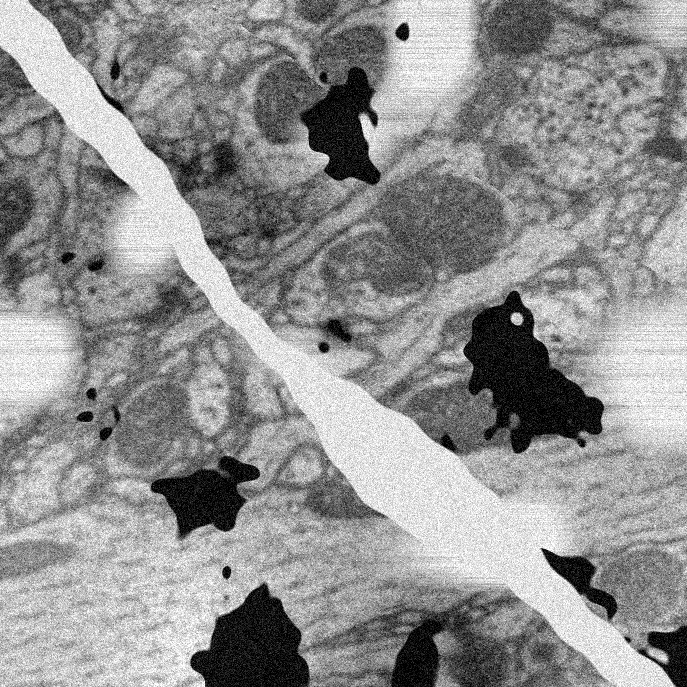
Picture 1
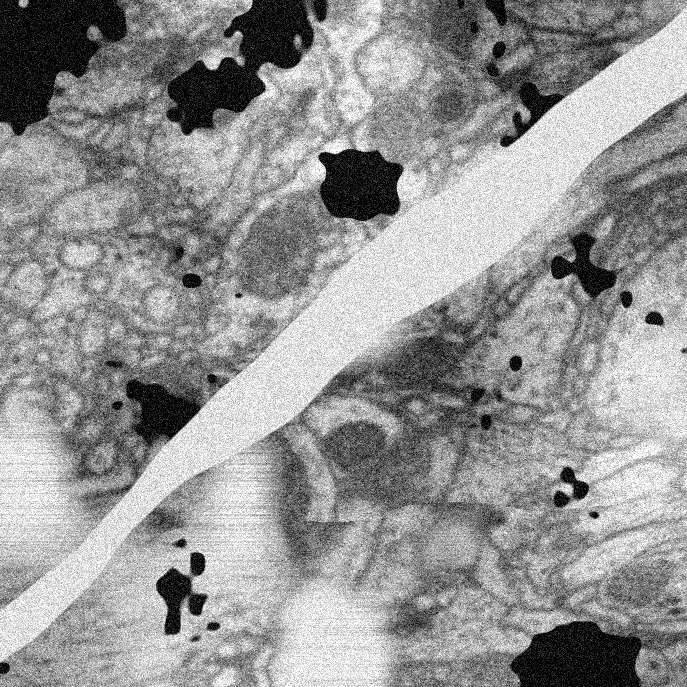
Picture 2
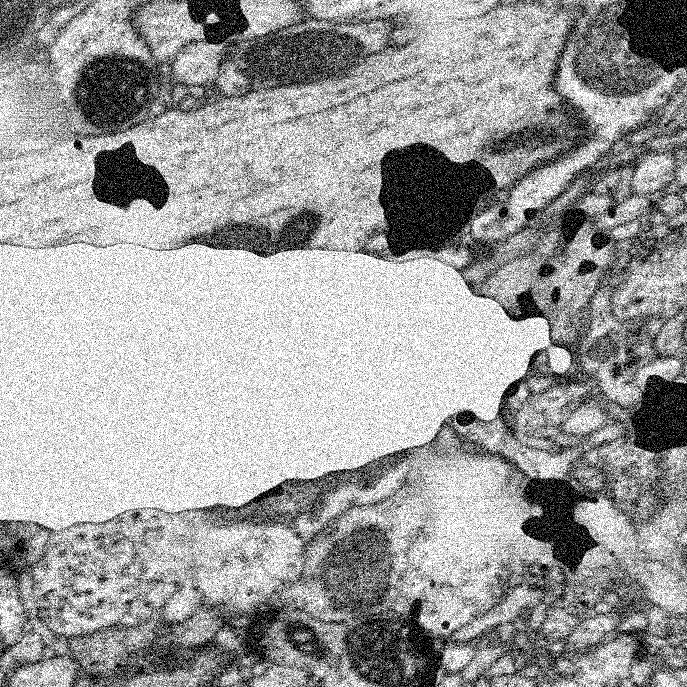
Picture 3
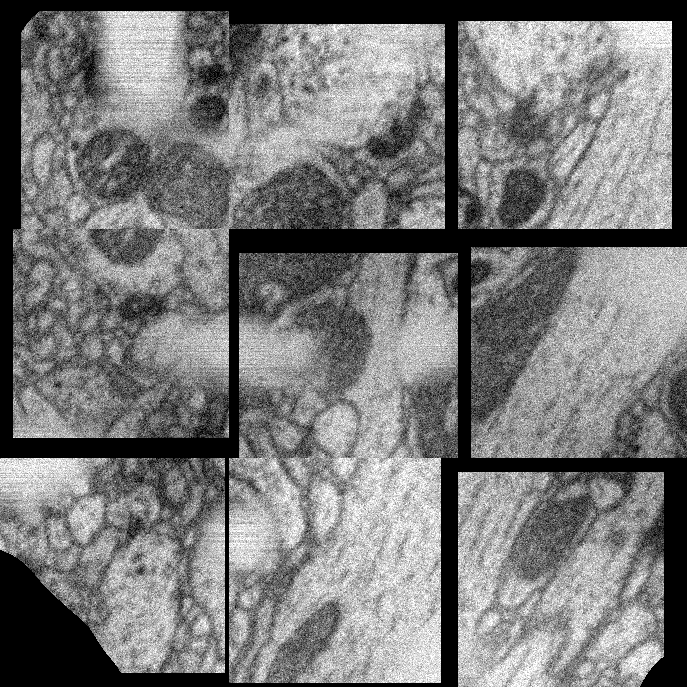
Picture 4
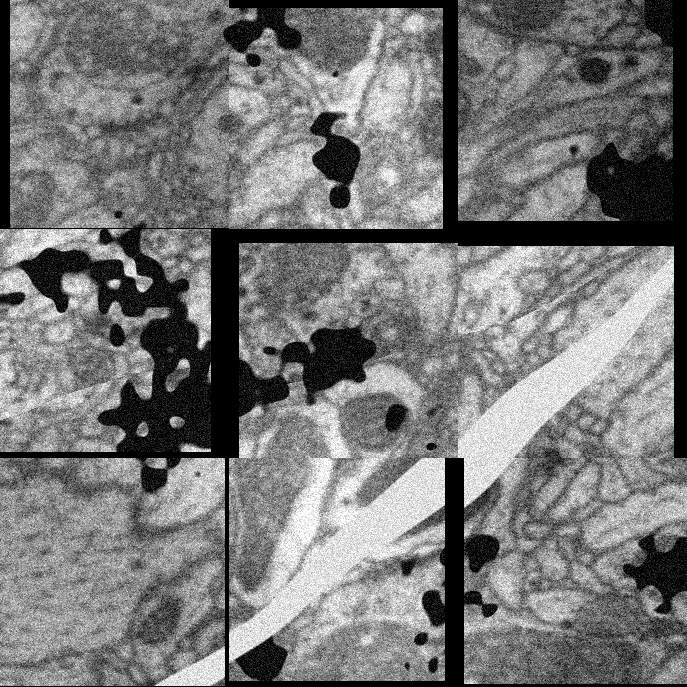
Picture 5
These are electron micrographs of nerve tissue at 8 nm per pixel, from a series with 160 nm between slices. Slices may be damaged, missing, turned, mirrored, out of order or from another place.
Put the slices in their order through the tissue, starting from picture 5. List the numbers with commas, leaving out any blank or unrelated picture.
5, 2, 1, 4, 3

